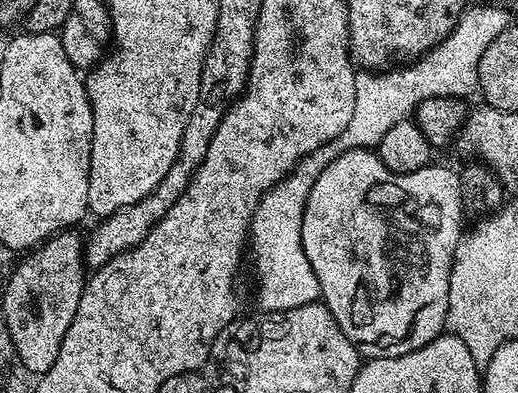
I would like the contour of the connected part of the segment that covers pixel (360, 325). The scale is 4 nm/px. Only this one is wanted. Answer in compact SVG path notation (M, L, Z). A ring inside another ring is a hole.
M346 149L337 152L336 158L316 177L304 208L304 223L302 225L302 241L307 259L314 267L314 273L320 284L323 302L328 306L336 321L351 341L357 346L364 345L400 345L403 348L421 349L431 343L435 337L445 332L448 320L448 296L450 295L450 271L456 247L462 240L460 224L466 218L464 200L460 194L460 178L455 172L451 173L444 165L433 163L418 171L395 173L385 167L379 152L372 149Z

